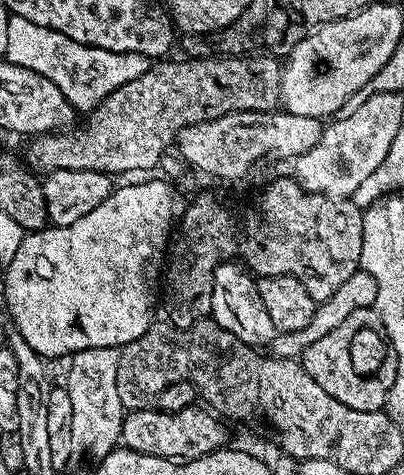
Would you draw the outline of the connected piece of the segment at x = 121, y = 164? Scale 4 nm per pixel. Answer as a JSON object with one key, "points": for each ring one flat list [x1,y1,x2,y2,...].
{"points":[[258,52,253,56,183,57,182,62,170,61,155,61,147,65,150,67,143,74,142,71,135,73,128,84,120,84,120,88,85,115,83,126,78,124,61,132,31,137,27,141,30,143,26,146,25,165,43,175,54,170,95,170,111,176,126,174,129,170,150,170,158,161,163,161,162,153,175,145,178,134,186,126,216,120,226,113,273,111,279,105,282,66,277,57]]}

